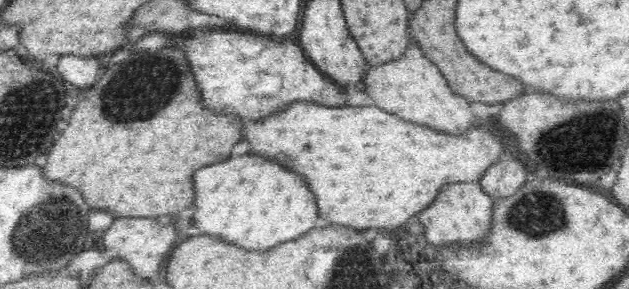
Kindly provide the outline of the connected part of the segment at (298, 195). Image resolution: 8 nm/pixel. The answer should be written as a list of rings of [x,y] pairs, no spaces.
[[[244,154],[237,157],[230,157],[225,161],[214,163],[213,165],[205,166],[203,169],[197,169],[195,177],[195,213],[193,213],[193,226],[197,227],[201,234],[209,234],[212,237],[219,237],[226,243],[235,244],[245,248],[247,250],[268,250],[276,245],[292,241],[302,237],[304,233],[307,233],[310,229],[315,227],[315,221],[319,219],[319,210],[317,210],[317,203],[315,203],[315,197],[313,197],[313,191],[309,189],[309,185],[305,183],[305,179],[299,175],[299,173],[293,173],[293,170],[289,168],[285,169],[285,166],[281,166],[279,162],[269,161],[269,158],[263,156],[257,156],[257,154]]]

